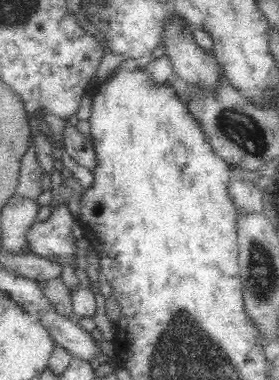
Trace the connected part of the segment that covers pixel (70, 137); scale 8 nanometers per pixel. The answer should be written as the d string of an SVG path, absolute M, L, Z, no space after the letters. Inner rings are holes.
M70 123L65 125L64 143L69 156L79 164L79 166L88 168L91 172L95 172L100 165L100 160L95 150L94 139L84 137L76 127Z

